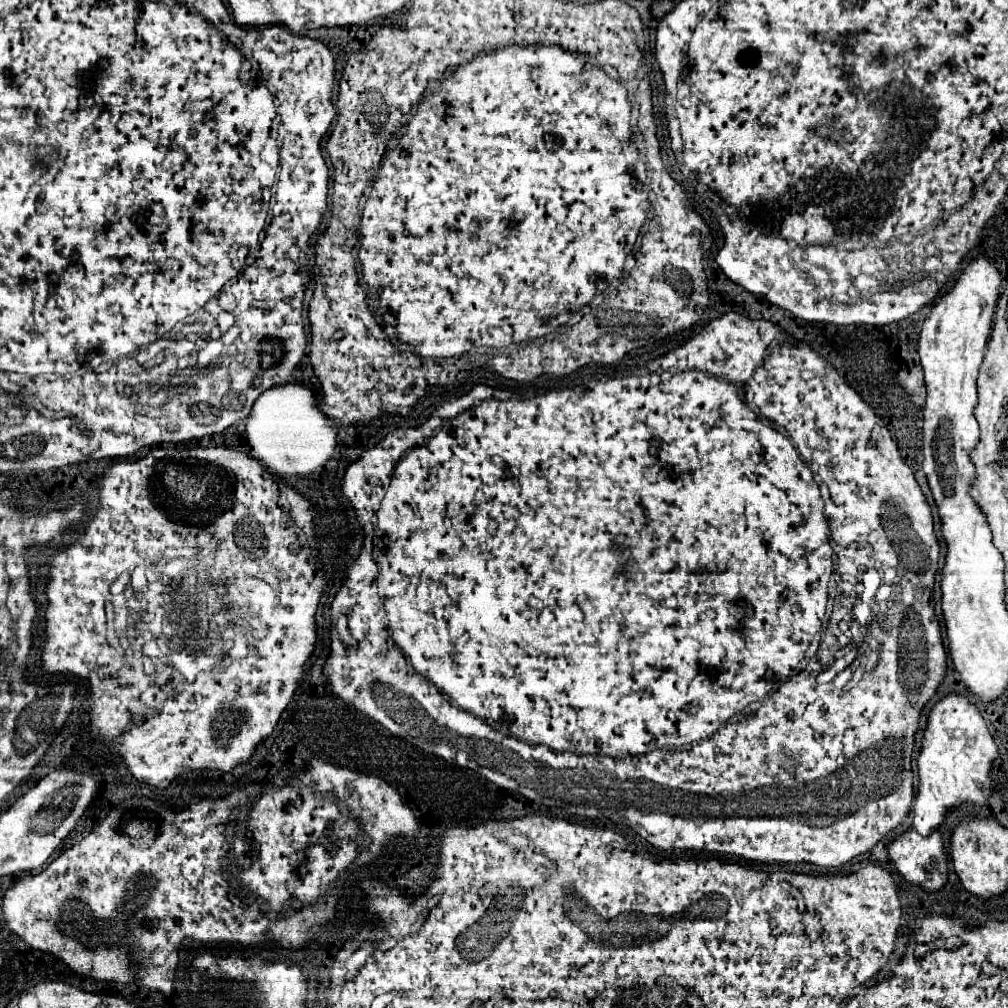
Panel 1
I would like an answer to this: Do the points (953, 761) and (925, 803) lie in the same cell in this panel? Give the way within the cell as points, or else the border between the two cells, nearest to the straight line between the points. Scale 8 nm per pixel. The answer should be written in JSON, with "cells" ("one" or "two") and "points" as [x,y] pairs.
{"cells":"one","points":[[936,804]]}

